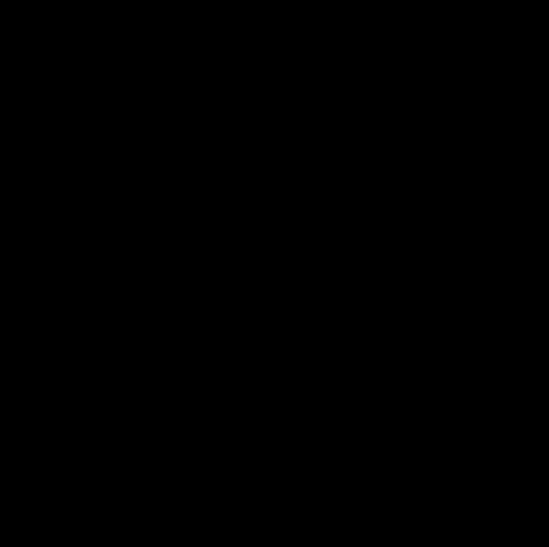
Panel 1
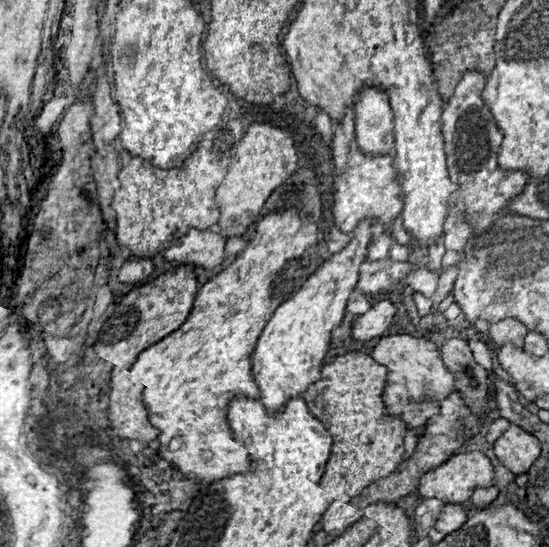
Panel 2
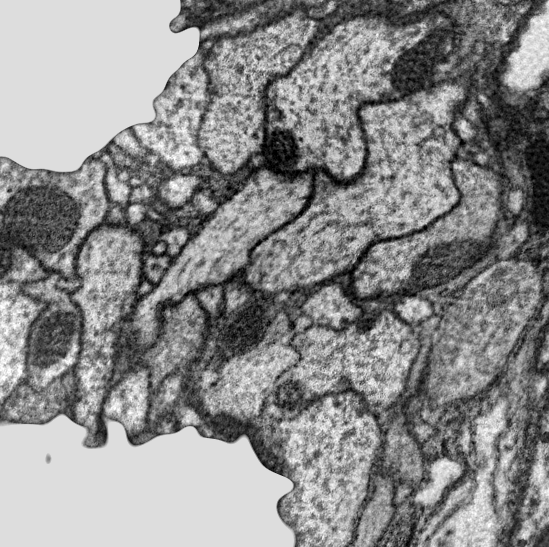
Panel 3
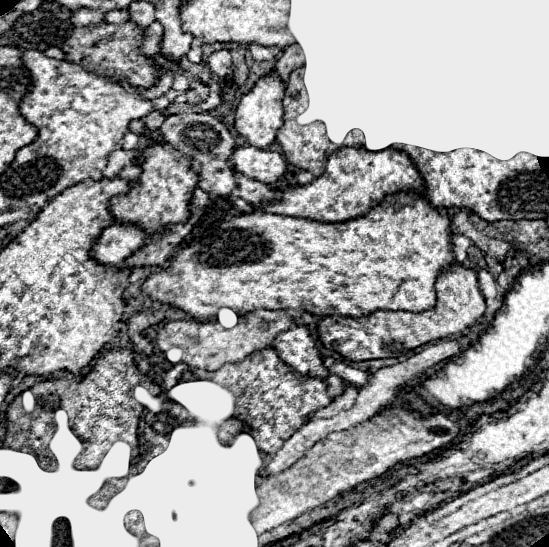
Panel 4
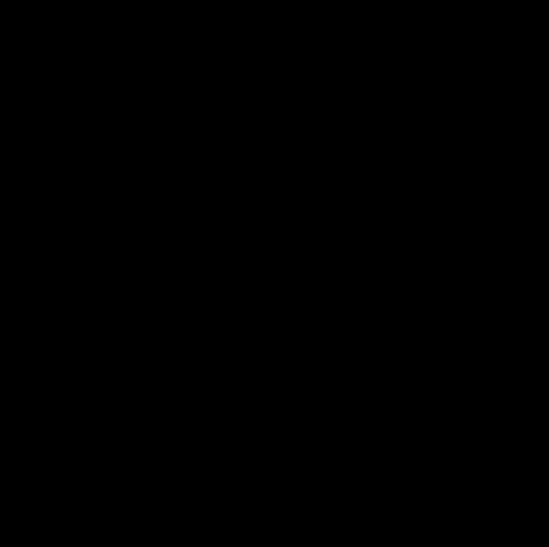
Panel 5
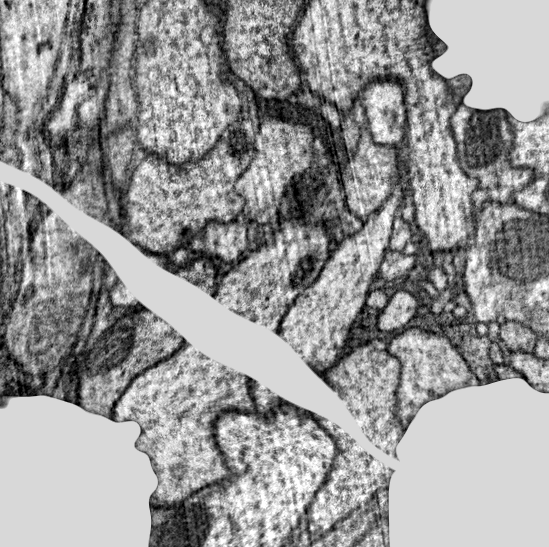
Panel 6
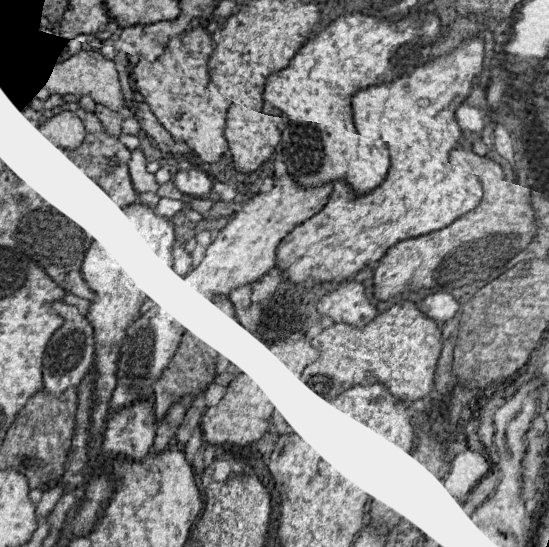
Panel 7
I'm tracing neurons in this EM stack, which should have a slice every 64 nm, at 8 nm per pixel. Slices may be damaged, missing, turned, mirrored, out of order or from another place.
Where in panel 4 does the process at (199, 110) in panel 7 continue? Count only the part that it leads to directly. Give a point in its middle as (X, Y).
(258, 115)

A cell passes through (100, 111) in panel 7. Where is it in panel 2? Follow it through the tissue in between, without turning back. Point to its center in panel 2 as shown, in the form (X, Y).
(506, 331)

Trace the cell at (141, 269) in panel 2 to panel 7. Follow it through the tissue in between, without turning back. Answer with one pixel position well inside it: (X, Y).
(440, 305)

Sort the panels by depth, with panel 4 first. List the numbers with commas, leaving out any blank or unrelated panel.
4, 2, 6, 3, 7

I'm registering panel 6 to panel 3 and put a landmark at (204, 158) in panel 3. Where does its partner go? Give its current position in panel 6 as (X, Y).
(385, 350)

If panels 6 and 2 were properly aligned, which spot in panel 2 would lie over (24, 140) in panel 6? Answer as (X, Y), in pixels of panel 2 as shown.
(7, 144)

